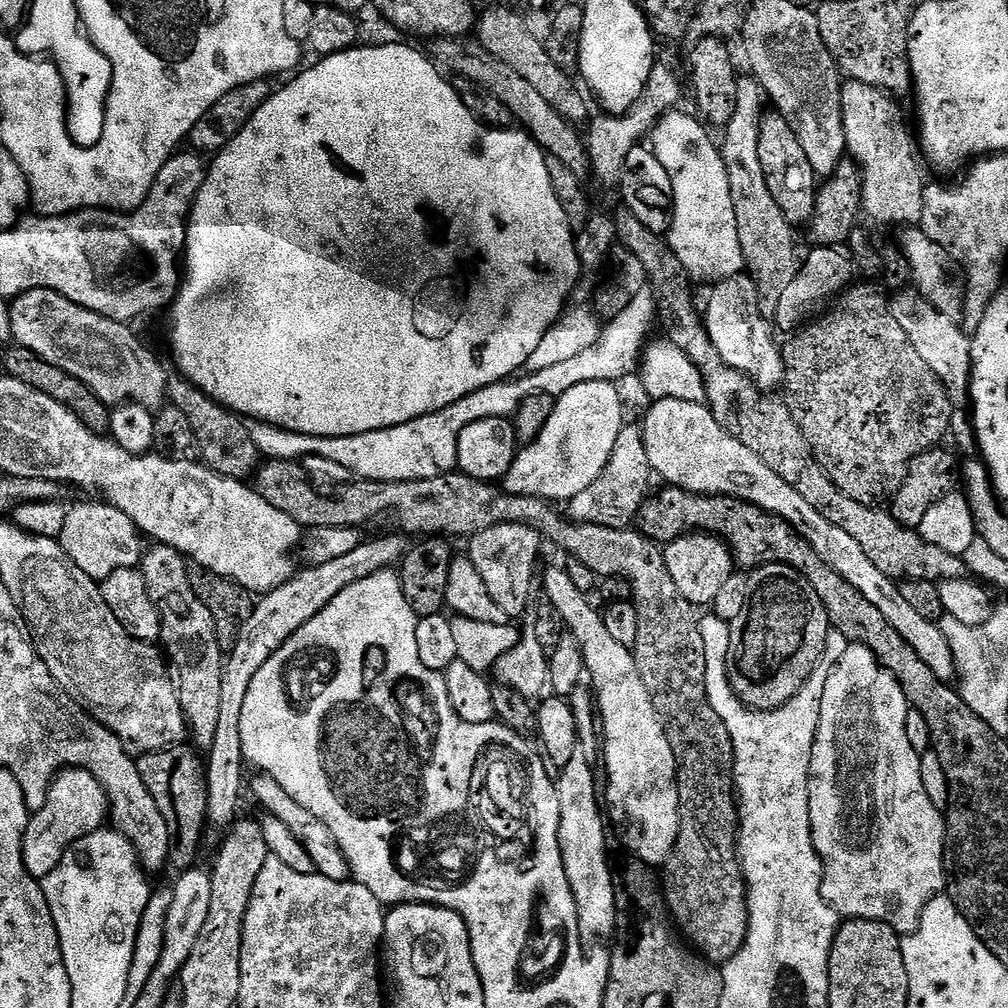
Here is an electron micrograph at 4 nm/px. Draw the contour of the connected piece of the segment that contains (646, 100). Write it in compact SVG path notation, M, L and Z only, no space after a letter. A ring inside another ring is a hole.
M657 63L650 78L646 82L646 90L642 90L642 98L624 116L610 116L600 114L596 121L593 119L587 125L586 145L588 148L588 162L591 175L606 187L615 189L622 178L622 170L626 166L626 154L634 150L641 143L640 140L649 135L658 121L677 107L680 100L680 80L670 65ZM593 123L593 124L592 124ZM592 124L592 125L591 125Z

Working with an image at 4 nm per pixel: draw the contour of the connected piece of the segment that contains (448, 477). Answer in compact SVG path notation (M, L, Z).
M269 459L267 462L261 463L254 473L254 489L258 495L266 500L270 506L274 506L274 510L282 510L282 514L286 514L290 518L294 518L294 522L299 524L301 529L310 528L359 528L363 529L364 524L381 524L384 530L399 530L403 535L409 538L453 538L452 536L464 536L463 538L471 538L482 534L482 530L490 530L490 526L502 526L503 524L529 524L531 528L535 528L545 541L553 540L560 548L565 548L567 555L582 565L589 568L597 578L619 578L630 589L631 603L636 605L636 613L638 614L638 638L634 645L634 655L636 665L638 666L638 674L642 674L642 682L646 686L646 690L652 699L652 708L661 720L664 721L664 733L668 735L670 742L670 750L674 750L674 758L676 759L676 785L678 786L678 798L680 799L680 825L678 826L678 838L674 842L674 850L669 854L668 860L662 865L662 891L664 893L664 903L667 911L670 913L671 919L674 921L675 927L688 935L688 940L693 949L703 959L717 965L722 966L731 958L736 951L744 944L746 935L746 927L748 924L748 916L746 913L746 885L742 875L742 865L738 859L737 853L734 851L734 837L738 831L738 801L734 795L734 781L732 778L732 739L726 730L726 726L718 718L718 714L714 714L714 710L708 701L708 695L704 689L704 671L706 670L706 662L704 661L704 643L702 642L702 634L700 633L700 620L696 616L697 609L686 598L682 598L682 594L678 594L678 586L674 586L674 580L670 578L670 572L666 570L666 562L664 561L664 553L653 541L646 536L641 536L639 531L627 528L607 528L606 526L594 526L593 524L577 524L568 522L564 528L565 517L555 512L553 505L546 500L538 498L530 498L529 496L510 496L507 492L501 490L495 483L485 482L483 480L475 480L464 475L459 470L445 472L443 476L435 476L434 478L426 478L425 480L407 480L406 482L382 482L381 480L361 480L353 479L353 484L340 484L337 488L332 488L329 492L323 492L320 488L315 488L308 481L308 476L304 473L303 463L295 460L278 460Z

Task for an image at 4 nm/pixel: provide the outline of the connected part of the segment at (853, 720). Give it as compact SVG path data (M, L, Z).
M849 643L842 658L838 658L832 673L826 678L826 690L822 690L822 706L808 775L808 809L812 841L824 867L822 898L841 917L854 920L881 920L883 924L889 924L892 929L901 934L913 932L919 926L922 910L926 910L928 903L934 897L941 895L946 888L946 816L938 805L930 802L930 794L926 794L926 786L922 786L921 753L910 746L906 734L906 718L909 711L910 705L900 683L876 661L876 656L869 648L861 644Z

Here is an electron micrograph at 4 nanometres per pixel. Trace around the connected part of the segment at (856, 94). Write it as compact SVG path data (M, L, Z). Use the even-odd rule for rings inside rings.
M848 80L841 87L840 93L846 152L859 165L863 177L863 215L868 215L880 224L919 225L926 179L920 173L921 157L918 155L913 133L911 136L904 126L904 116L896 105L899 103L881 88L866 86L866 82L857 80Z

